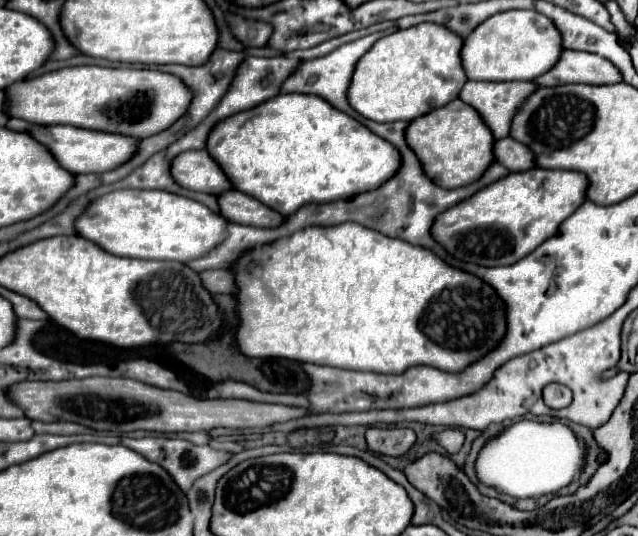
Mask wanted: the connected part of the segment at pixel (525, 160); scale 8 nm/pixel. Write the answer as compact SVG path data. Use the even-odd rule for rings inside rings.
M513 138L495 140L495 160L505 168L509 168L511 172L525 172L537 166L531 148Z

